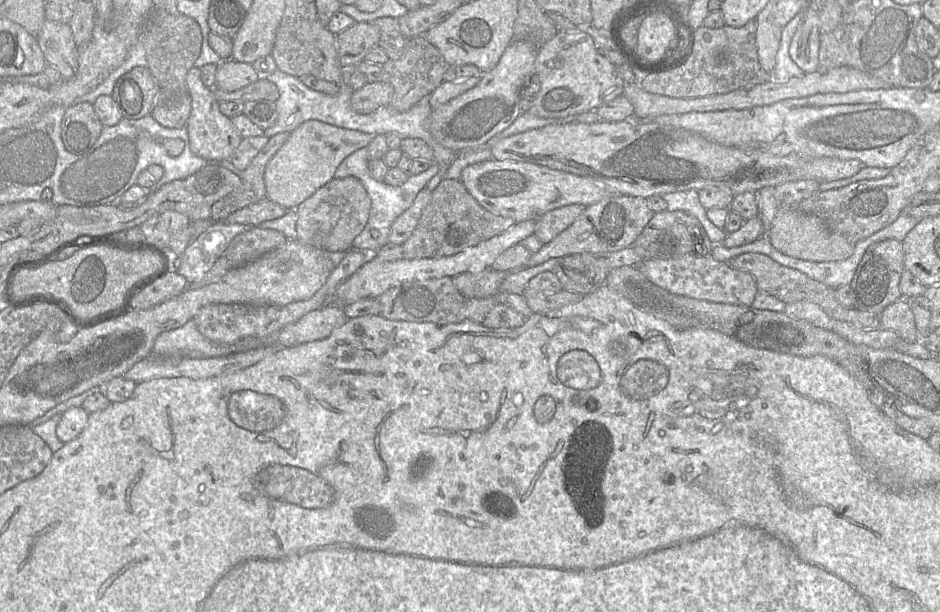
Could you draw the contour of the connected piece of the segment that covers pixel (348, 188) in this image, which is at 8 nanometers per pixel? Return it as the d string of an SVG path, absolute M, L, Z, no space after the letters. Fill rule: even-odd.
M332 178L294 209L297 214L297 240L332 256L344 254L367 224L370 209L371 199L357 178Z

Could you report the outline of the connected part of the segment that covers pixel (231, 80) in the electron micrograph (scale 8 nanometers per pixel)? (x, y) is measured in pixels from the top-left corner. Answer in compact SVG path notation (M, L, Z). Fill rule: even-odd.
M223 60L216 71L216 88L231 92L256 82L259 74L253 65L236 60Z

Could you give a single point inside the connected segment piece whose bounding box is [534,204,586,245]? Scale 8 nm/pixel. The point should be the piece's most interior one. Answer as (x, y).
(549, 225)

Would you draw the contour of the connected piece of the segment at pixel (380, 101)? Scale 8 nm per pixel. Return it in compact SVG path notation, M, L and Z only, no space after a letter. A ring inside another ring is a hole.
M367 82L353 92L351 106L356 112L367 114L381 106L388 105L393 97L393 93L392 85L387 82Z

